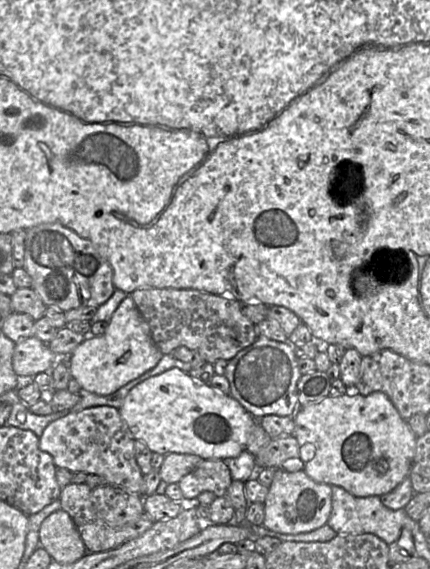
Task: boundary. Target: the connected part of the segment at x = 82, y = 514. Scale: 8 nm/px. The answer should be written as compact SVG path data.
M70 483L62 488L59 497L61 508L73 519L88 552L98 553L115 549L125 542L140 536L154 524L150 516L144 512L131 523L121 527L111 527L97 516L91 500L91 493L92 489L86 483Z

